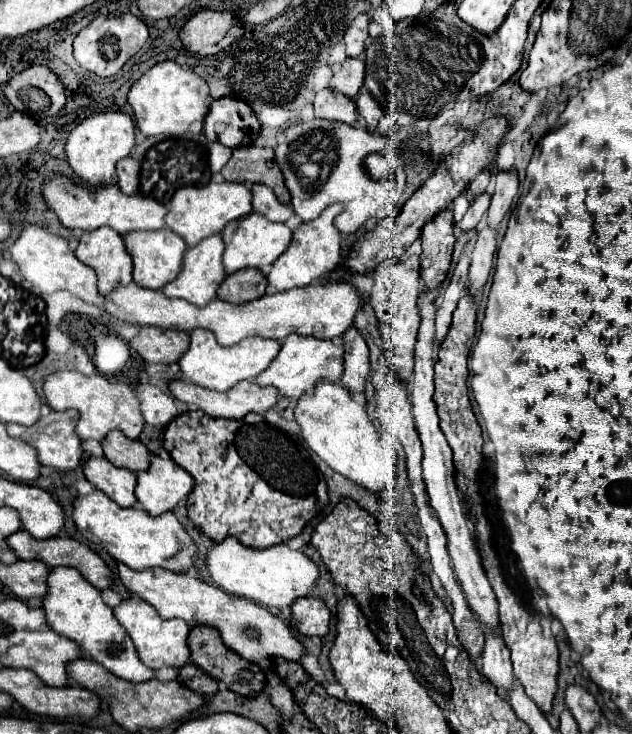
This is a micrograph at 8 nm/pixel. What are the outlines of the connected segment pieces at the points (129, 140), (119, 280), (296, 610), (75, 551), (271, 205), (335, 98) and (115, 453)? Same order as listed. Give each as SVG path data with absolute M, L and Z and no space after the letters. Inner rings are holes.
M99 112L95 116L85 118L71 130L65 144L65 154L69 166L83 182L87 182L89 186L103 186L111 182L115 174L115 164L125 156L129 156L133 146L135 146L135 126L131 116L125 112Z
M111 228L83 232L75 256L83 264L95 268L101 294L109 294L117 284L125 286L133 280L133 264L129 252L125 250L123 236Z
M299 598L293 606L293 626L305 636L327 636L331 612L319 598Z
M19 530L19 532L15 532L15 534L11 534L7 538L7 544L15 550L15 554L21 560L41 560L41 562L49 564L51 568L57 568L57 566L77 568L99 590L105 590L105 588L109 588L113 584L113 572L99 558L99 554L95 554L89 546L85 546L85 544L81 544L81 542L69 538L69 536L57 536L57 538L49 538L49 540L37 540L27 530Z
M253 184L251 192L253 192L253 212L269 218L271 222L287 222L295 214L293 208L281 204L267 186Z
M323 88L321 92L317 92L313 106L315 106L315 118L343 122L349 126L357 122L355 102L343 94L333 94L333 90Z
M111 430L107 438L103 438L103 450L111 464L119 468L127 468L131 472L149 468L149 452L139 440L125 438L119 430Z

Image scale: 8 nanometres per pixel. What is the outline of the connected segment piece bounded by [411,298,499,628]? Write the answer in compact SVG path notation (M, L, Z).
M423 298L419 300L419 310L421 310L421 328L419 328L419 336L417 336L417 346L415 346L415 374L411 380L411 412L415 418L415 428L423 446L423 480L427 486L427 494L429 494L429 504L433 506L445 538L447 538L447 552L453 564L453 570L457 574L457 580L461 584L461 590L465 592L465 598L469 602L469 608L473 612L479 614L481 622L487 628L495 628L499 626L499 612L497 612L497 602L495 602L495 594L493 588L487 582L487 576L483 572L481 566L481 558L477 554L475 548L475 540L473 540L473 522L467 518L465 514L465 506L461 502L461 496L455 488L455 470L451 464L451 448L445 442L445 436L439 428L439 416L437 416L437 408L433 402L433 392L435 392L435 384L433 384L433 352L435 352L435 342L433 342L433 330L435 330L435 304L425 302Z

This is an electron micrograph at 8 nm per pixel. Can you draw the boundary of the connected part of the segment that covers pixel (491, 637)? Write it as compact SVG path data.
M485 630L485 650L483 650L481 672L485 674L487 680L501 686L503 690L509 690L515 682L509 650L499 630Z

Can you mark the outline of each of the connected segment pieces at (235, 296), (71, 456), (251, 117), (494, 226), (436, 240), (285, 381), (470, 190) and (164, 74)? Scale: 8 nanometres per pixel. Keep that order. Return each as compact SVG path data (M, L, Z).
M245 268L223 280L223 284L217 290L217 298L241 304L261 298L265 294L265 288L267 288L265 274L257 268Z
M65 410L65 412L51 412L43 416L37 424L33 426L21 426L21 424L7 424L9 436L21 438L29 446L39 450L39 462L43 466L53 466L57 470L75 470L81 464L83 458L83 448L81 440L75 434L75 422L79 420L79 414L75 410Z
M219 98L213 100L209 114L205 118L203 132L209 142L219 142L229 148L251 146L251 138L261 132L255 112L247 102L237 98Z
M513 170L499 172L497 182L495 182L495 196L491 198L491 206L487 210L487 226L491 230L499 230L499 224L501 224L503 216L507 214L517 192L519 192L517 174Z
M443 210L423 226L423 234L421 234L423 250L419 256L419 262L421 262L419 274L427 290L433 290L445 280L451 264L453 244L455 244L455 236L453 236L451 212Z
M291 334L281 344L281 352L271 362L271 366L267 370L263 370L255 378L255 382L259 386L275 386L281 396L297 400L303 394L313 394L315 384L321 382L321 380L337 382L343 374L343 354L345 354L345 348L343 348L341 342Z
M483 170L469 186L467 186L467 199L470 203L473 202L475 196L483 194L487 190L487 184L489 184L489 170Z
M165 60L147 70L129 90L129 104L133 106L137 128L143 136L183 134L193 122L203 122L207 114L205 100L209 98L207 82L193 70L181 68L177 62Z

